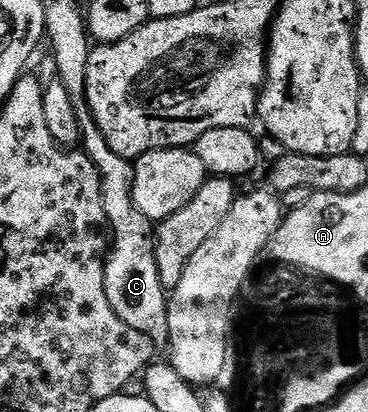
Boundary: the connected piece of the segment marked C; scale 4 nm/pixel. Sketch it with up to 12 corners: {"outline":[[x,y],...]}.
{"outline":[[93,122],[112,247],[106,293],[130,328],[170,342],[156,228],[134,205],[131,161]]}

